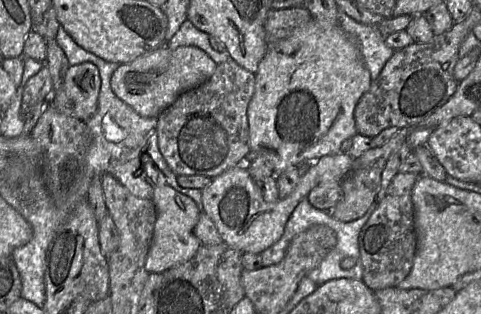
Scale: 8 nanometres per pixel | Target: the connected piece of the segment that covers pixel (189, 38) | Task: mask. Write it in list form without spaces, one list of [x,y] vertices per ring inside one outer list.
[[[186,19],[175,33],[175,35],[166,42],[166,47],[176,49],[180,46],[196,46],[206,52],[216,64],[223,63],[231,58],[230,54],[214,50],[209,42],[209,35],[197,29],[188,19]]]

